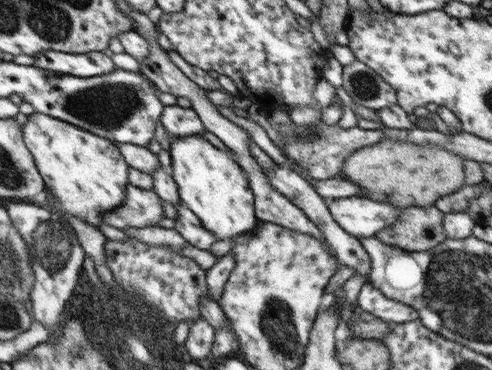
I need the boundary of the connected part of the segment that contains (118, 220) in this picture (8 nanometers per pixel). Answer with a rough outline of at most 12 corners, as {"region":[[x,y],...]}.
{"region":[[129,184],[123,205],[104,223],[122,231],[166,218],[152,189]]}

